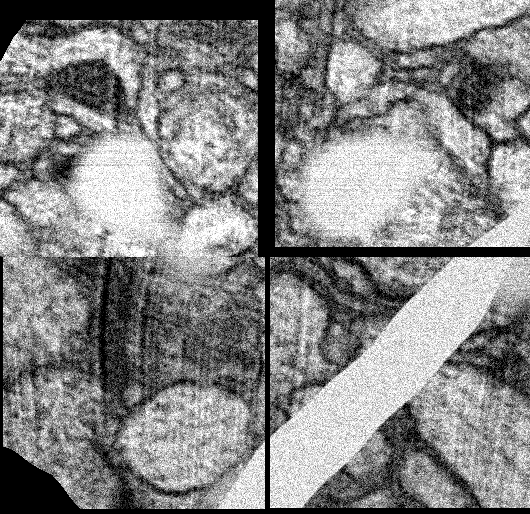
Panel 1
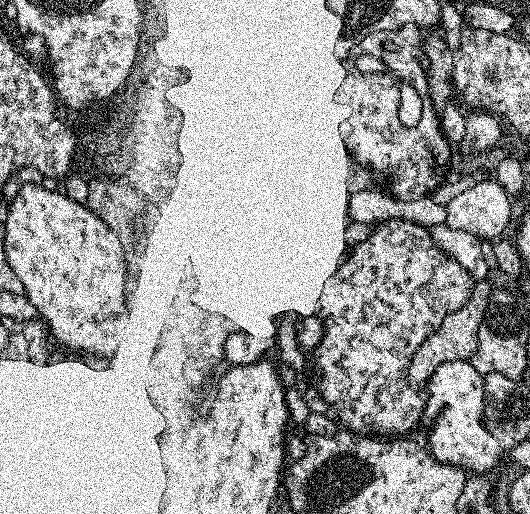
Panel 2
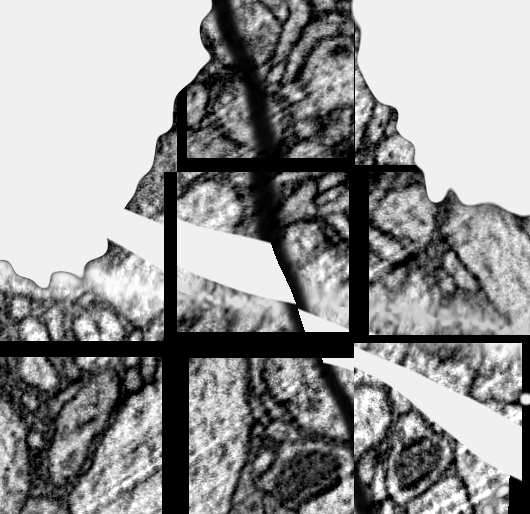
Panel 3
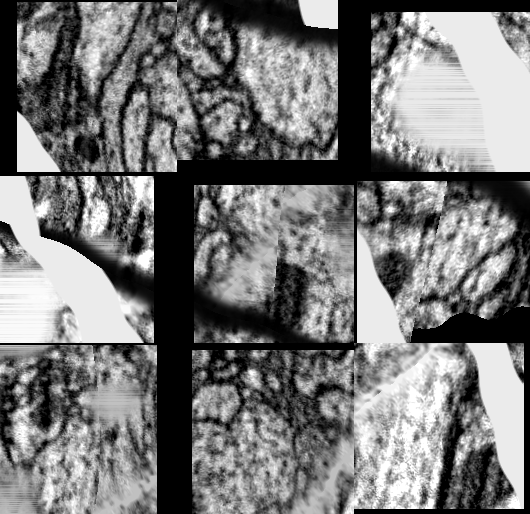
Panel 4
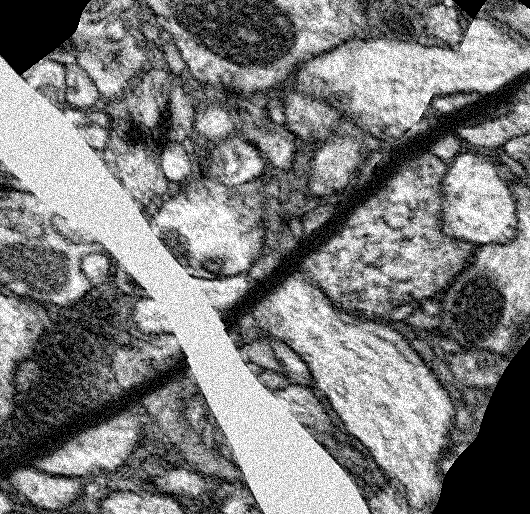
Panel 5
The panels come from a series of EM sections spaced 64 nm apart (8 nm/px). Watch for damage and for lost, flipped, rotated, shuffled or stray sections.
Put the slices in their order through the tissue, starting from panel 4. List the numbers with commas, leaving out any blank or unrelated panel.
4, 2, 1, 3, 5

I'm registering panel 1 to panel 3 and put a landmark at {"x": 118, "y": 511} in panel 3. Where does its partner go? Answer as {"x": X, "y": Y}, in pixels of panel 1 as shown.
{"x": 515, "y": 473}

